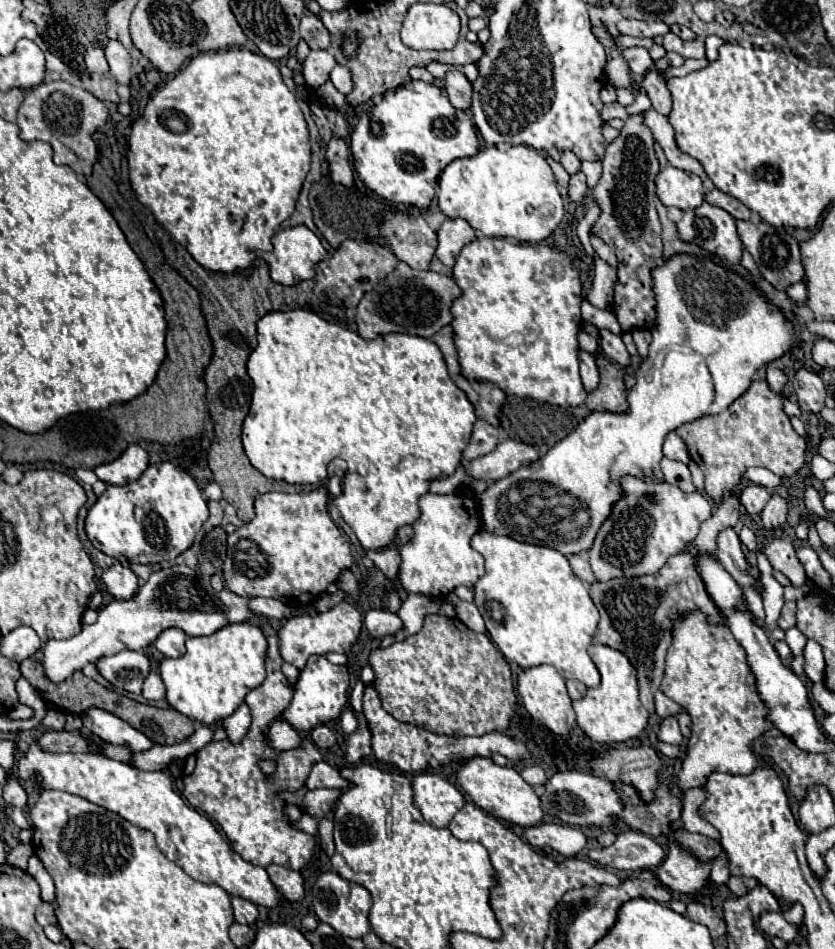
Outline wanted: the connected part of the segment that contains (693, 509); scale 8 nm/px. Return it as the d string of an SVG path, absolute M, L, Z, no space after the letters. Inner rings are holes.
M623 478L621 488L623 498L613 506L613 514L603 522L589 550L597 582L657 574L667 558L693 542L699 526L711 518L711 502L701 492L687 494L673 484L647 484L639 478Z

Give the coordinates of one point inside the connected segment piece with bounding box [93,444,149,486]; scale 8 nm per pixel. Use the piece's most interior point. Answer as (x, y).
(132, 464)

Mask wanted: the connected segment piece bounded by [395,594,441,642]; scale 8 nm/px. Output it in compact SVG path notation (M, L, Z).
M421 594L405 596L401 602L401 608L397 612L397 616L403 620L405 628L395 634L395 640L403 641L409 634L417 634L417 630L421 630L421 626L423 626L423 618L429 614L435 614L439 610L439 606L441 606L441 602L435 598L427 598Z

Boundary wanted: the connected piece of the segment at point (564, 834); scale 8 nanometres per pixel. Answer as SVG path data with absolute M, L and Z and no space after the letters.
M545 822L537 828L527 828L521 832L521 838L531 846L539 846L539 848L551 846L565 858L577 856L585 846L585 836L577 828L555 822Z

